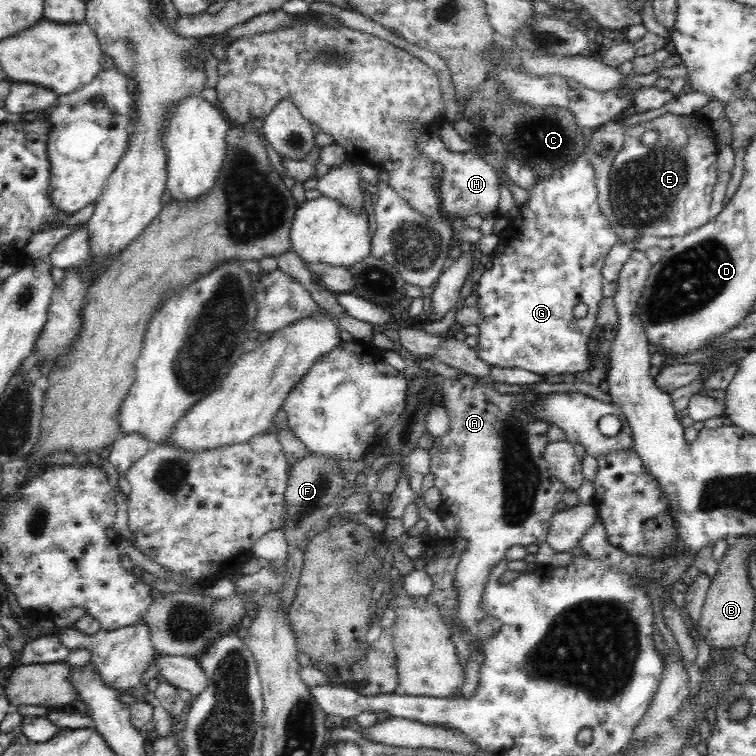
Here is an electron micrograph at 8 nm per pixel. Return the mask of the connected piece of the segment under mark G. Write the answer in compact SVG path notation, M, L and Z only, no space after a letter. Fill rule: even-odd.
M578 156L576 160L568 162L560 171L554 172L552 175L546 175L536 182L536 186L529 191L529 198L524 204L517 208L517 215L510 223L510 227L502 231L499 236L500 242L496 249L491 253L492 266L487 271L482 270L481 277L477 277L474 293L477 294L477 308L480 309L481 319L477 322L480 333L478 334L479 343L476 348L478 356L490 366L498 366L500 368L520 368L534 374L549 377L551 375L564 375L567 373L574 376L587 373L592 369L590 357L590 336L595 325L596 313L598 313L599 300L603 297L603 275L601 270L603 262L609 250L620 241L617 240L617 234L611 228L609 221L602 214L599 202L597 201L597 188L595 185L595 172L587 156ZM578 304L584 304L587 308L586 315L582 318L574 316L574 308Z

